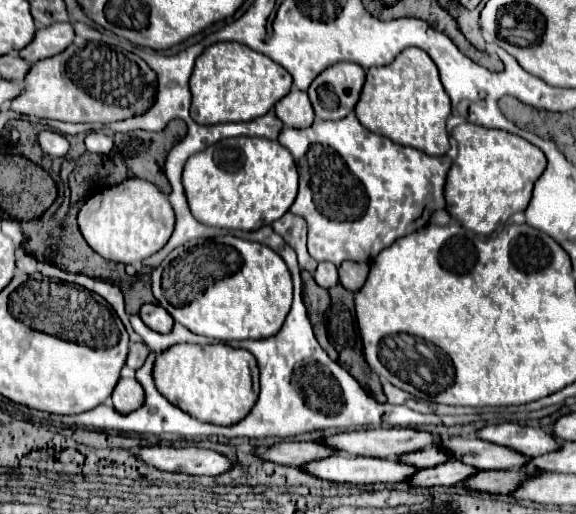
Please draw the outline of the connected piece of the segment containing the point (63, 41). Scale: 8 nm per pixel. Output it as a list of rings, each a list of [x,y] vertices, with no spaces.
[[[70,22],[52,24],[50,28],[40,28],[34,40],[20,52],[28,64],[54,56],[54,52],[64,52],[74,42],[74,28]]]

